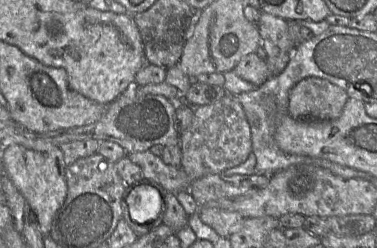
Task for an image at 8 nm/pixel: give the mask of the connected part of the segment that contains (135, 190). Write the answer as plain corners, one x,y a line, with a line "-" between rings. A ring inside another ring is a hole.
145,180
127,185
124,199
129,214
136,223
149,223
162,213
162,197
159,191
159,186

